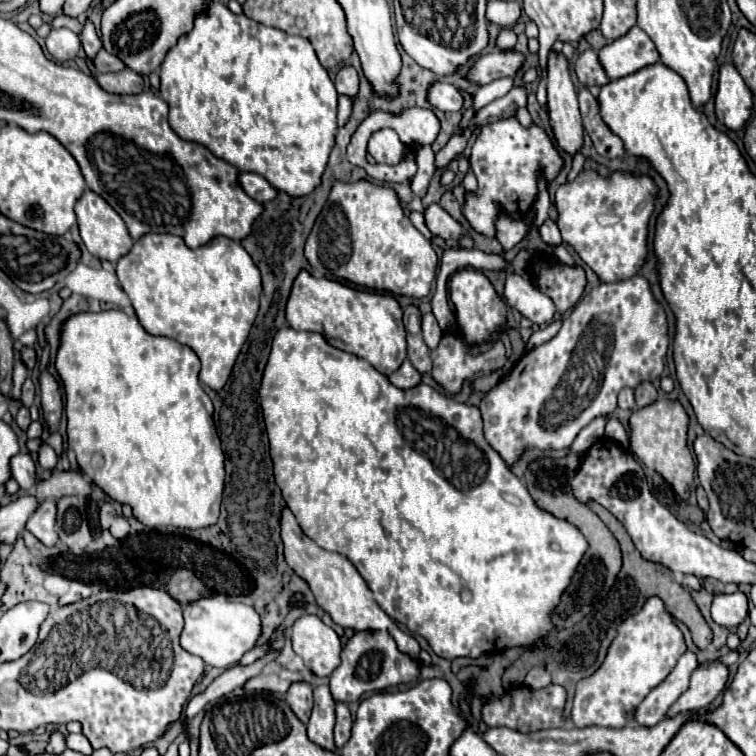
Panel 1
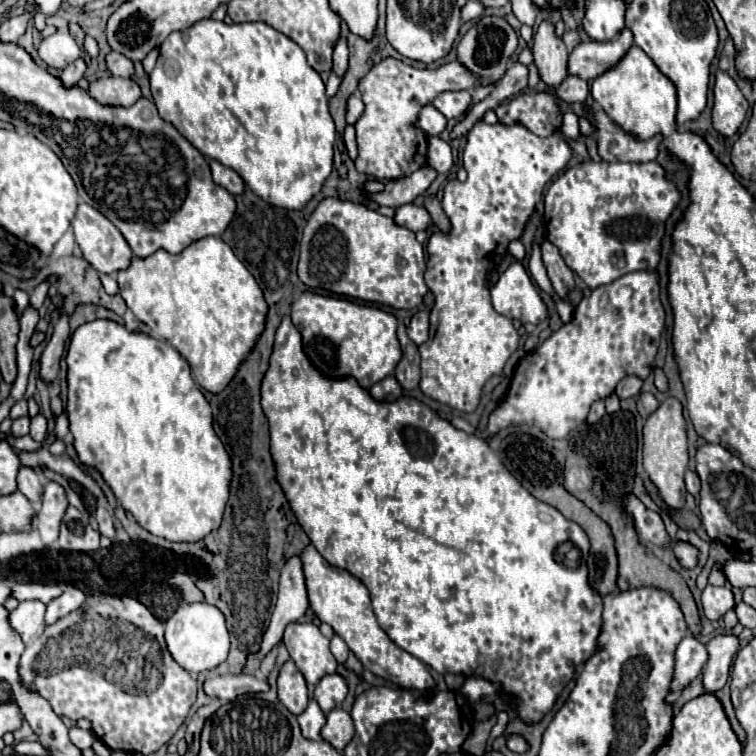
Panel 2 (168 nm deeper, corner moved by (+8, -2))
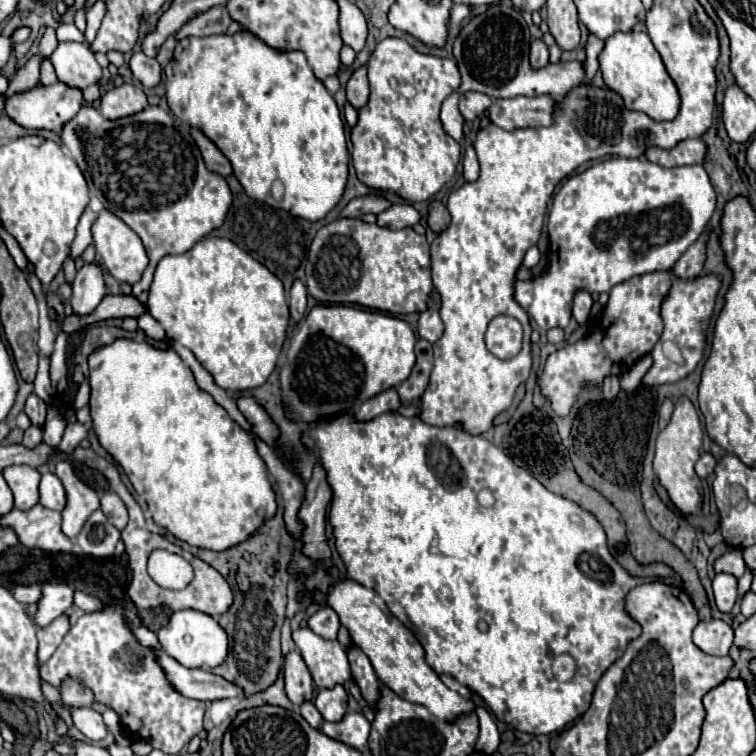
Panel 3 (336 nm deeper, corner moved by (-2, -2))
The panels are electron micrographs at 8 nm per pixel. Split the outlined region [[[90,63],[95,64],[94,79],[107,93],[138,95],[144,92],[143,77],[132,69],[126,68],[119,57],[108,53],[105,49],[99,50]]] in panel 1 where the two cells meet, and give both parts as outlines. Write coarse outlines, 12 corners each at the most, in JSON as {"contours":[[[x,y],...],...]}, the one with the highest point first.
{"contours":[[[103,48],[90,63],[95,74],[123,71],[125,63]],[[132,69],[95,74],[107,93],[138,95],[143,77]]]}

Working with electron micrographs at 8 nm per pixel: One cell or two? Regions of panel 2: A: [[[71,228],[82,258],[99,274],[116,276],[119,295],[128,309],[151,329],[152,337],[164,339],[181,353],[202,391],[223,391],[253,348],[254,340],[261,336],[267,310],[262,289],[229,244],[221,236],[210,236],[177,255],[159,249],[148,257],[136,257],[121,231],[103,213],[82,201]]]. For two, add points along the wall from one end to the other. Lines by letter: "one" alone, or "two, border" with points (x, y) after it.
A: two, border (133, 255), (130, 258), (129, 264), (125, 268), (119, 269), (115, 274)

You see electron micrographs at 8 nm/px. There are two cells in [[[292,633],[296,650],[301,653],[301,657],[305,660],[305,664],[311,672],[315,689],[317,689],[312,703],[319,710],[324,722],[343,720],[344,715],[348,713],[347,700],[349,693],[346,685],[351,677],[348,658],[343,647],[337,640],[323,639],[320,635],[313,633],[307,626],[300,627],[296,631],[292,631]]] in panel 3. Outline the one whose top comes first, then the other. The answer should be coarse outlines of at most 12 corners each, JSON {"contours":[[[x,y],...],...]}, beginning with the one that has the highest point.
{"contours":[[[307,626],[292,633],[315,689],[347,685],[351,670],[337,640]],[[346,685],[315,691],[312,703],[324,722],[348,713]]]}

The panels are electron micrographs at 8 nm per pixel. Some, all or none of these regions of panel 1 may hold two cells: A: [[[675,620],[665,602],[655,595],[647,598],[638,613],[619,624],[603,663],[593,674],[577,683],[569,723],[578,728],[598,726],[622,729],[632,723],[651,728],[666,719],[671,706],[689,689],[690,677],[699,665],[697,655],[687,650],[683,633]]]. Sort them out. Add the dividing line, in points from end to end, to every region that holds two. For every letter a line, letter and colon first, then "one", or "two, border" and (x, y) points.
A: two, border (686, 649), (662, 681), (637, 706), (633, 713), (634, 722)

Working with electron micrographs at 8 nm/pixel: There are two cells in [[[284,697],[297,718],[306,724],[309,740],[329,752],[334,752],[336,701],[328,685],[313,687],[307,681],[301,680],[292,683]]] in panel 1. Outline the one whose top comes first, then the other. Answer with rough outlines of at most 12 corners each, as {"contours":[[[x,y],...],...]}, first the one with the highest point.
{"contours":[[[292,683],[284,695],[297,718],[306,724],[314,706],[314,687]],[[328,685],[314,687],[306,723],[309,740],[334,752],[336,701]]]}

